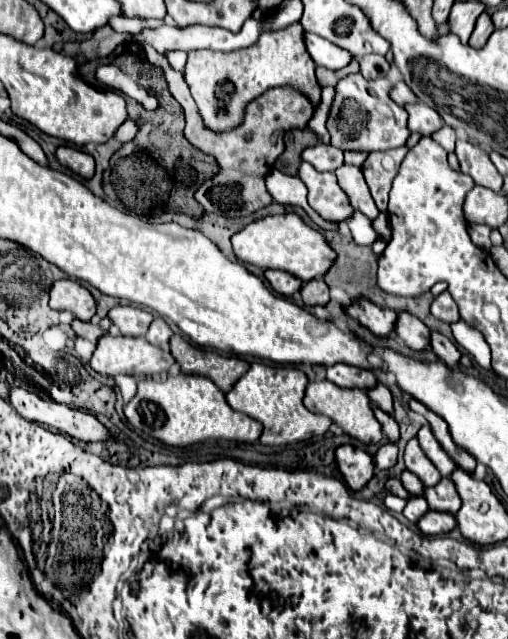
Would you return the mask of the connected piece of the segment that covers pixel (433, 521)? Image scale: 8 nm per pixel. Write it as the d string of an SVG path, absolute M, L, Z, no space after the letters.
M427 511L417 523L425 535L445 535L457 527L455 515L443 511Z

